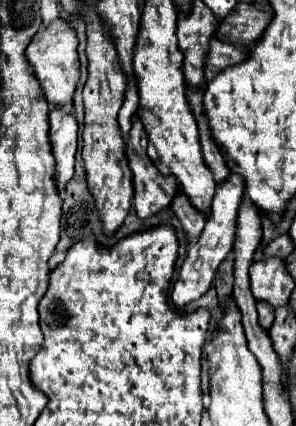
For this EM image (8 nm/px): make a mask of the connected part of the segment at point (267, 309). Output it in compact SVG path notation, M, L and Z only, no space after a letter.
M260 303L258 305L258 323L262 329L270 329L272 327L272 321L274 321L274 309L266 303Z

